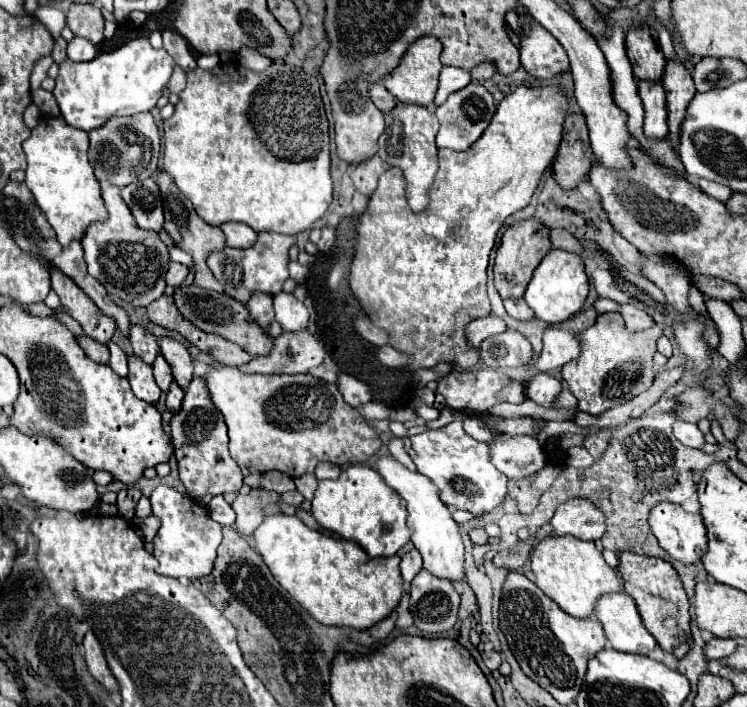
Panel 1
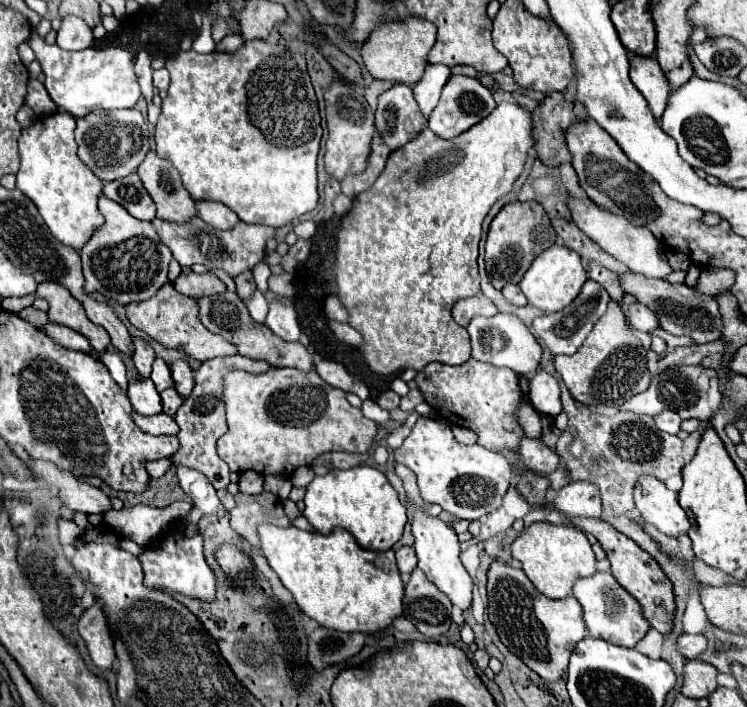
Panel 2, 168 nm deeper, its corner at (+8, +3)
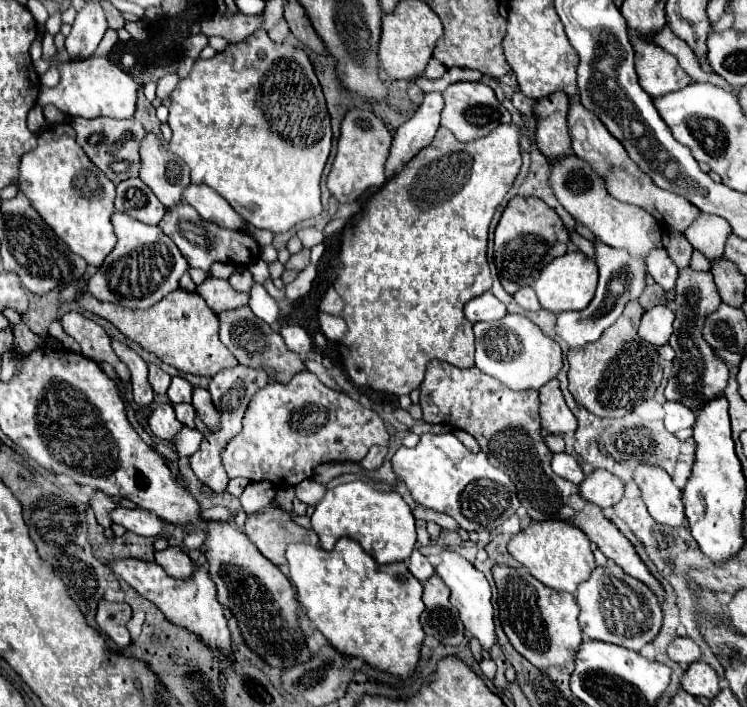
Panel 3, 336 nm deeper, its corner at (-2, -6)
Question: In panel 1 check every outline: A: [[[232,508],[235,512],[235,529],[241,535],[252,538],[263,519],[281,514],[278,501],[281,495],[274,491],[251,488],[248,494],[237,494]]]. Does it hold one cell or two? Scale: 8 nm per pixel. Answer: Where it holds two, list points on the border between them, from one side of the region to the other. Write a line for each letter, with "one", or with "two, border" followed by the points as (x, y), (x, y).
A: one

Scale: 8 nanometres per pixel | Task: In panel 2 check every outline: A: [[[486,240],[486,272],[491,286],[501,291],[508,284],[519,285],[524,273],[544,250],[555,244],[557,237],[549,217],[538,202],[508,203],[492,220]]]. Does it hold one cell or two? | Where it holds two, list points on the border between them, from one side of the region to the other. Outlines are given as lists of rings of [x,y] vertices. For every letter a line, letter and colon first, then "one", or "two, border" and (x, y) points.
A: one

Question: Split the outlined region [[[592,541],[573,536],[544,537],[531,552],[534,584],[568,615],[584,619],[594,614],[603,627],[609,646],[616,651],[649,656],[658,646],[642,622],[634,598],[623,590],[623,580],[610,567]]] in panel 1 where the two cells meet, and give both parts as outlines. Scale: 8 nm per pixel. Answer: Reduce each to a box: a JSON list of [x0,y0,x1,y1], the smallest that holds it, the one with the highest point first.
[[531,536,623,619],[593,590,658,656]]

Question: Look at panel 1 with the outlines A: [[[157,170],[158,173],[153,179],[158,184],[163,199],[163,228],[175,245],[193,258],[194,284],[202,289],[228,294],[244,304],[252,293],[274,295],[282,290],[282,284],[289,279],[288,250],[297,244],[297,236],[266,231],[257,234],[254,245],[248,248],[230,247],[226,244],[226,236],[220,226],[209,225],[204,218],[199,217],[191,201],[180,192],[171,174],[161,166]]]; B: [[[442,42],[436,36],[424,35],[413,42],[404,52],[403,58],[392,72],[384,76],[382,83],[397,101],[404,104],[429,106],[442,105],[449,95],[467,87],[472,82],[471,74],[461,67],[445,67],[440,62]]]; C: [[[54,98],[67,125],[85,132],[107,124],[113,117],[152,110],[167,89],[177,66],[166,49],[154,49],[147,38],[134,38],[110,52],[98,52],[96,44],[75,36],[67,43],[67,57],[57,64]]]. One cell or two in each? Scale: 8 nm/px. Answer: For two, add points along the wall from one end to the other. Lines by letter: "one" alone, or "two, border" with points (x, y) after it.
A: two, border (225, 243), (220, 249), (213, 250), (204, 259), (213, 276), (224, 287), (225, 293)
B: two, border (442, 65), (438, 73), (434, 105)
C: two, border (98, 52), (92, 60), (74, 61), (67, 57)

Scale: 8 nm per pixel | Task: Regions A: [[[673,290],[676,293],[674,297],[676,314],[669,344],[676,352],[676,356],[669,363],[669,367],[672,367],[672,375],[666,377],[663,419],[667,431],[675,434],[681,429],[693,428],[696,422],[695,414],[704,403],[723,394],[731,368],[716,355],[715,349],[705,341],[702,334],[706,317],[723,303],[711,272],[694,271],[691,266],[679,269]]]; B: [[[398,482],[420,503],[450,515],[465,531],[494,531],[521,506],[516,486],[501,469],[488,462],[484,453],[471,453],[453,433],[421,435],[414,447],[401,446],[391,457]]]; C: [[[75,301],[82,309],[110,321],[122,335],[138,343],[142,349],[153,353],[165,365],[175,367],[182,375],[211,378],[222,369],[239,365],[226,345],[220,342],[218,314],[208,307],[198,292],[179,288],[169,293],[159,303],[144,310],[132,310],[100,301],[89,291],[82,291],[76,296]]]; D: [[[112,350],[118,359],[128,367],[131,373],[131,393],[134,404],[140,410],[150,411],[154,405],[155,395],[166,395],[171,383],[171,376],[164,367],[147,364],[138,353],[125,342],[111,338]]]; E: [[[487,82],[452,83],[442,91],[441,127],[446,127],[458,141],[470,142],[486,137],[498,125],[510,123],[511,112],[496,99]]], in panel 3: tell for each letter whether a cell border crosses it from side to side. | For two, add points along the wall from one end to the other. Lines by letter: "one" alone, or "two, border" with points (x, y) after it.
A: two, border (664, 401), (677, 400), (694, 414)
B: one
C: one
D: two, border (149, 364), (147, 380), (156, 394)
E: one

